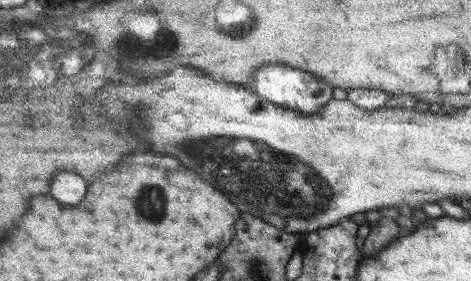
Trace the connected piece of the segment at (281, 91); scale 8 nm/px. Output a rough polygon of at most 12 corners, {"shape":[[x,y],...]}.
{"shape":[[287,65],[253,73],[261,97],[304,114],[331,99],[325,81]]}

